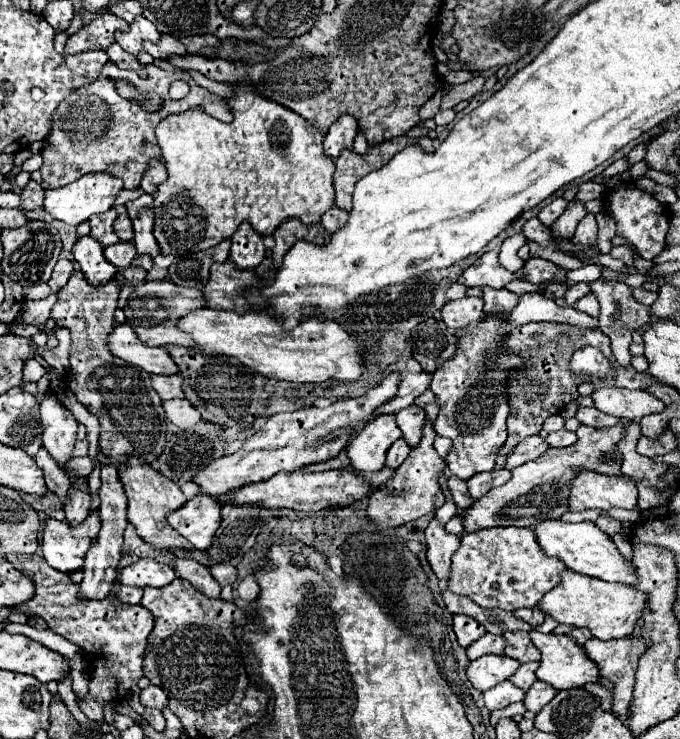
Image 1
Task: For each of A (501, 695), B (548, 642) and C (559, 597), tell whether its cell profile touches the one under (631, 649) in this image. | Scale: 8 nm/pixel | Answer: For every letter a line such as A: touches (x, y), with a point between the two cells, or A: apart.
A: apart
B: touches (591, 660)
C: touches (613, 639)

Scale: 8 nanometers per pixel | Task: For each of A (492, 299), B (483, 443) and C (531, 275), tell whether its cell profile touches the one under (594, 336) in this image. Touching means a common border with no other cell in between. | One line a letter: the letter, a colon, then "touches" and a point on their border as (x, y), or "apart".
A: apart
B: touches (507, 391)
C: apart

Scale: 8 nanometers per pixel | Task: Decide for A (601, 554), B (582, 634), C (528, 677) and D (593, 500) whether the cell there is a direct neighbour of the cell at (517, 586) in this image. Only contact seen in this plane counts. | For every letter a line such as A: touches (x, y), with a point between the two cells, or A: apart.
A: touches (544, 552)
B: apart
C: apart
D: apart

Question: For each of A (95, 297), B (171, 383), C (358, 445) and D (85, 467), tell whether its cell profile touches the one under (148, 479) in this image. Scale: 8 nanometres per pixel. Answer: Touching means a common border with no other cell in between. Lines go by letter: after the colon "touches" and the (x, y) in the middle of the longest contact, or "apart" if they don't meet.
A: touches (136, 457)
B: apart
C: apart
D: apart

